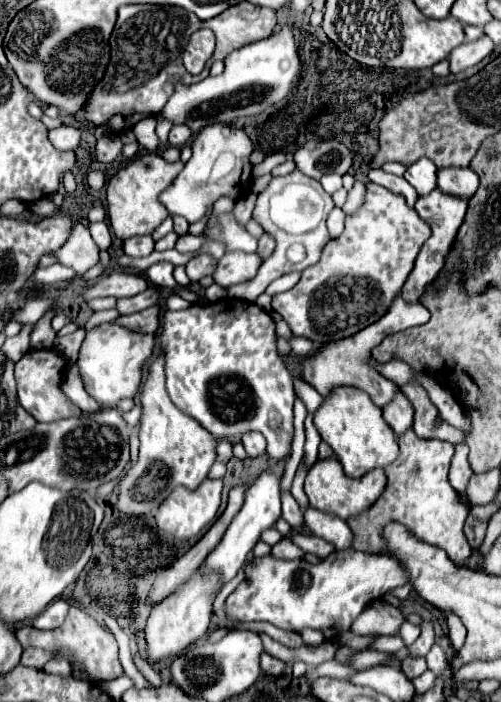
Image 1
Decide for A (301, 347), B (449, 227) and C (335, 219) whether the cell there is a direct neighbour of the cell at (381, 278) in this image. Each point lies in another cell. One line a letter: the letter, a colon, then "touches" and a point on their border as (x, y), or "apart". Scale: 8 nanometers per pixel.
A: touches (306, 337)
B: touches (420, 249)
C: touches (342, 231)

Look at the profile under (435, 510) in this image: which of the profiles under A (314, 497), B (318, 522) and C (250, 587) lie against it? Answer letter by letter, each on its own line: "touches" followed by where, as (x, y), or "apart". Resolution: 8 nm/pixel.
A: touches (377, 500)
B: touches (351, 531)
C: touches (369, 552)

